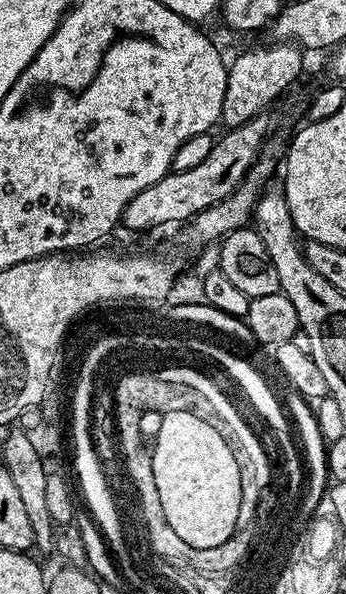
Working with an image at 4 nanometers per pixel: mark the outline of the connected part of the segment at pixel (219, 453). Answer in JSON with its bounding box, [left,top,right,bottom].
[150,410,242,551]

